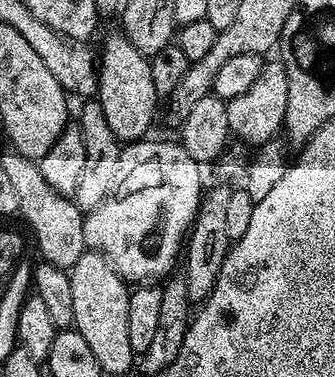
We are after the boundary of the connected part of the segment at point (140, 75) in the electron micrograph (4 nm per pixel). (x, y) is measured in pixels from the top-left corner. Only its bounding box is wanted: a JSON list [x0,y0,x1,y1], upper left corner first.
[96,33,159,141]

